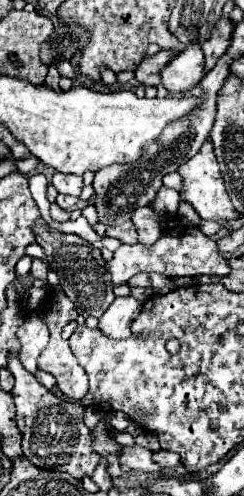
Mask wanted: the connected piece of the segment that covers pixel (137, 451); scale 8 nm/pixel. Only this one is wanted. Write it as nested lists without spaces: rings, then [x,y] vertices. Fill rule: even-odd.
[[[134,445],[134,447],[124,447],[122,457],[120,457],[120,467],[122,471],[144,471],[144,473],[158,473],[160,467],[152,461],[152,451],[146,447]]]

